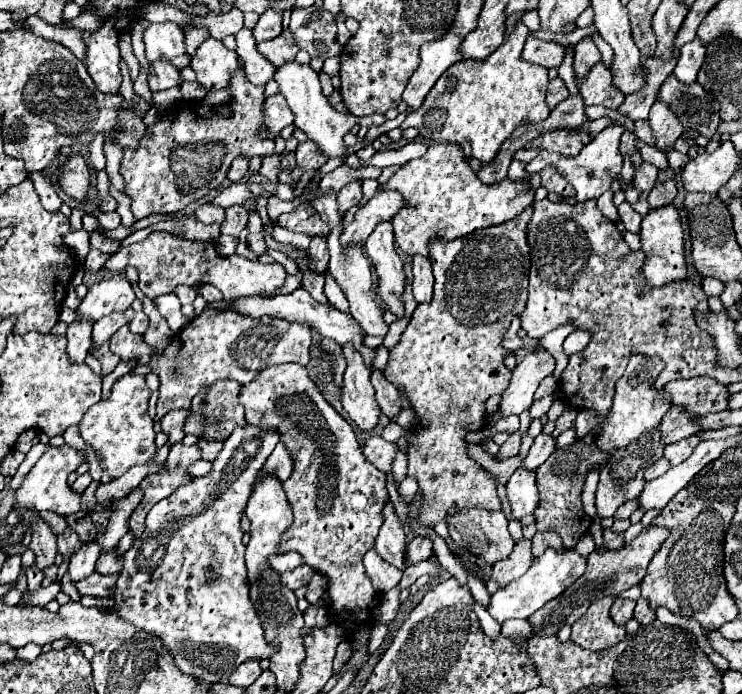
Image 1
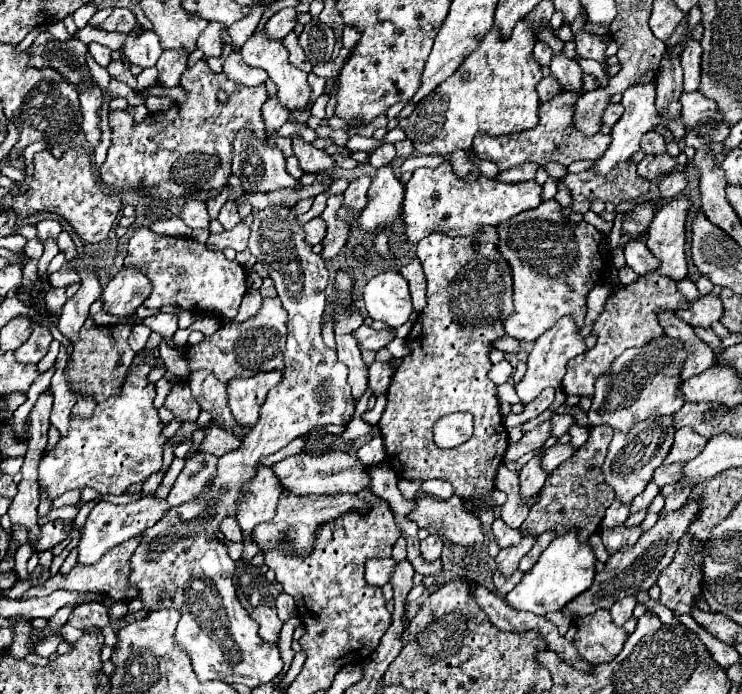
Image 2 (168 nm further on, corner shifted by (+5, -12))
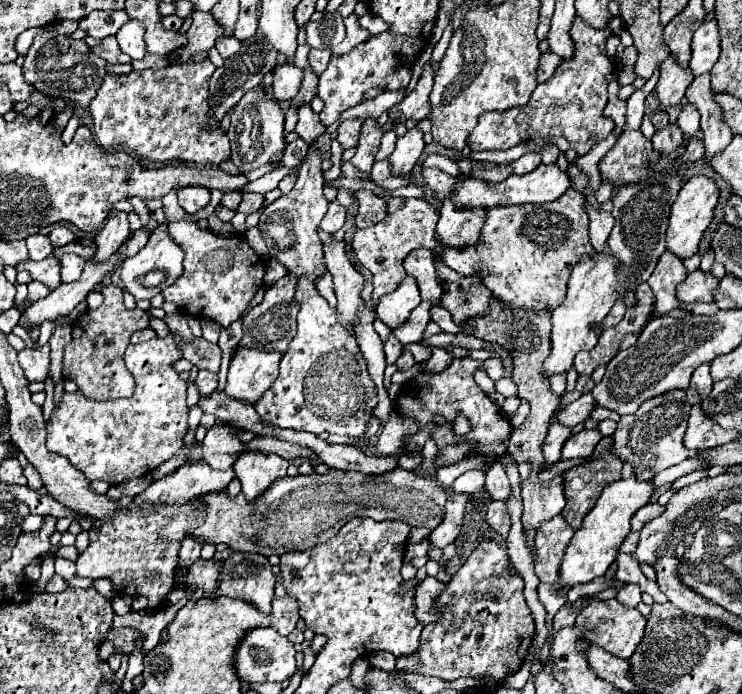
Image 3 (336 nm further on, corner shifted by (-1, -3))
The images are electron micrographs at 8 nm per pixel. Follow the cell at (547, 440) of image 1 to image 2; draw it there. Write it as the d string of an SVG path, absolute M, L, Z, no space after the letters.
M556 444L552 448L544 450L544 470L552 472L558 464L562 464L564 460L568 460L572 456L574 448L570 444Z

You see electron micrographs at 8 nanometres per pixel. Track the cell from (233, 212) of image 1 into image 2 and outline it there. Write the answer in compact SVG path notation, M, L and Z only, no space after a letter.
M228 200L222 206L222 210L218 214L218 222L224 226L224 230L232 230L236 224L242 222L242 218L238 216L238 208L236 208L236 204L232 200Z

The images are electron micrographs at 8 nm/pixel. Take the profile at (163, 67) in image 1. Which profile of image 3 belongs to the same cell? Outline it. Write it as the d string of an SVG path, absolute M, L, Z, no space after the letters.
M194 11L192 27L186 31L186 35L188 35L188 45L174 53L178 63L186 63L192 53L210 51L214 47L214 41L222 35L222 31L218 31L218 23L214 23L210 13Z

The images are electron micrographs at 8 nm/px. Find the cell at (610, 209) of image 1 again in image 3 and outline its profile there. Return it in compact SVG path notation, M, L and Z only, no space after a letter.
M610 133L608 139L604 139L602 143L596 143L596 147L594 147L590 153L586 153L586 155L582 155L582 157L576 159L576 163L580 165L580 169L582 169L586 175L590 175L590 187L592 187L594 191L598 189L598 185L600 185L600 181L602 181L600 171L598 171L598 163L600 163L600 159L614 147L614 143L616 143L616 133Z

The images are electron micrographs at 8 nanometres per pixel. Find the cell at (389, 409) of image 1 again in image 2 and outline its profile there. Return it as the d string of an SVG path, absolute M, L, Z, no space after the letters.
M374 362L370 366L370 382L368 382L368 386L370 386L374 396L380 396L380 394L384 394L388 390L392 374L394 374L394 370L384 366L382 362Z

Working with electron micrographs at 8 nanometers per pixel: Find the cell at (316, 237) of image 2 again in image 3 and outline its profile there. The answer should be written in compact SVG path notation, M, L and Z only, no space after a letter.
M332 201L324 219L322 219L322 223L320 223L320 227L328 233L336 233L338 229L342 229L344 221L346 221L346 209L338 201Z

